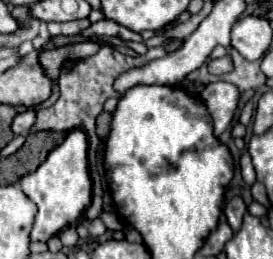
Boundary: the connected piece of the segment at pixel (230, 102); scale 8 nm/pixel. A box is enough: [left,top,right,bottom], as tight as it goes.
[200,83,240,137]

